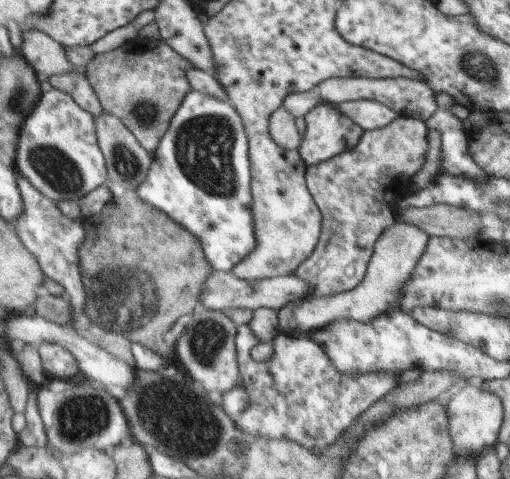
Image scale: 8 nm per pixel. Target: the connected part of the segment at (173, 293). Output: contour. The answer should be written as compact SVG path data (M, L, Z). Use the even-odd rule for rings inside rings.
M136 189L120 190L105 210L85 219L84 225L86 239L79 248L81 280L87 294L83 311L91 318L92 324L123 334L132 343L142 343L169 362L172 350L163 342L163 334L169 336L171 325L199 306L202 287L214 271L202 251L200 240L183 225L144 201Z

